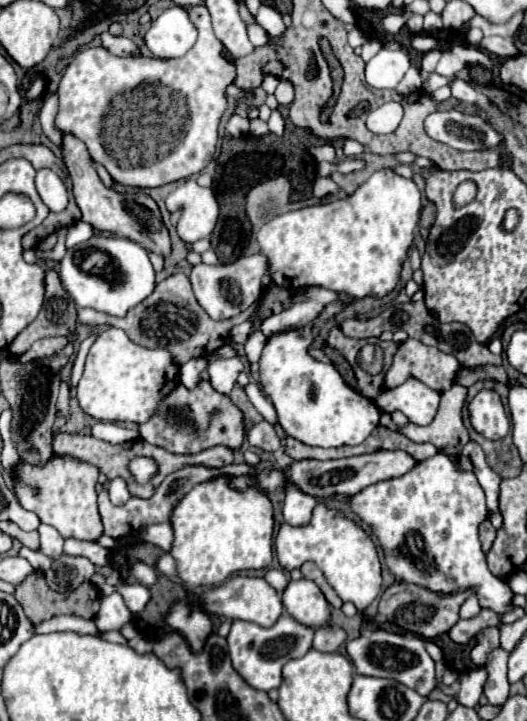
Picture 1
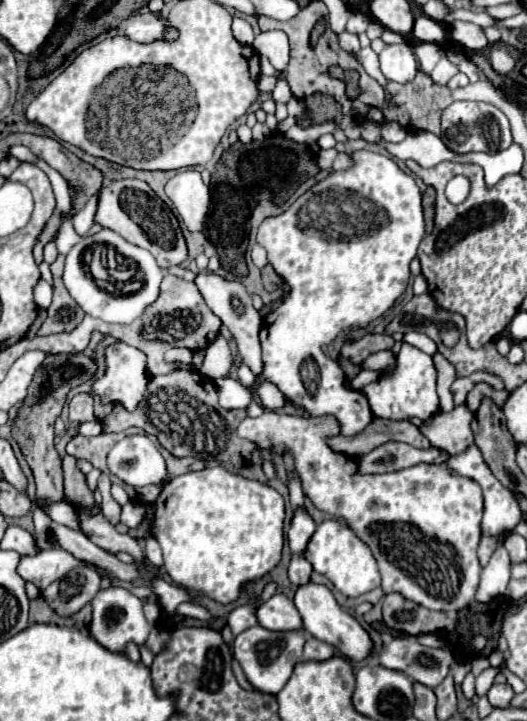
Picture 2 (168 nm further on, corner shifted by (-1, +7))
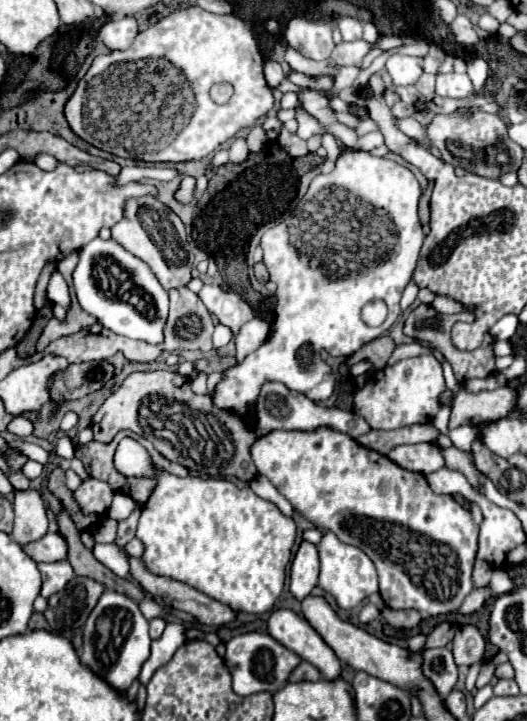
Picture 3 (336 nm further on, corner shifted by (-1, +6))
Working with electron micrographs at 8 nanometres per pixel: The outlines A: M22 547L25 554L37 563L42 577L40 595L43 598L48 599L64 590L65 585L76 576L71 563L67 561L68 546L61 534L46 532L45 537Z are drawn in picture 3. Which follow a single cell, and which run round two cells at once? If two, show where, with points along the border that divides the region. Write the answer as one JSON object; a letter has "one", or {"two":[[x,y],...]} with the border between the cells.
{"A":{"two":[[66,559],[39,561],[37,563]]}}

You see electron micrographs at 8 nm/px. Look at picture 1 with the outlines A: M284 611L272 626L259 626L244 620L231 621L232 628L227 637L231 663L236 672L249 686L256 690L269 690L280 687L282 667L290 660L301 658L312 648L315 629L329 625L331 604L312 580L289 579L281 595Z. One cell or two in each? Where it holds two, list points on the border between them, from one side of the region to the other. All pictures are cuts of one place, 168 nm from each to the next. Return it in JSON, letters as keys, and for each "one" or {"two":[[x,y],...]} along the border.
{"A":{"two":[[284,611],[287,611],[294,618],[314,629]]}}

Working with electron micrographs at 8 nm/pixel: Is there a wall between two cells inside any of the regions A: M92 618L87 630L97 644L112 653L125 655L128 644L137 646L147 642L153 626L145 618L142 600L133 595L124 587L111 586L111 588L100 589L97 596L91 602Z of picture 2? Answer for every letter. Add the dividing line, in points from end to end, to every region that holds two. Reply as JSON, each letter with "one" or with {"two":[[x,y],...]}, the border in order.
{"A":"one"}

